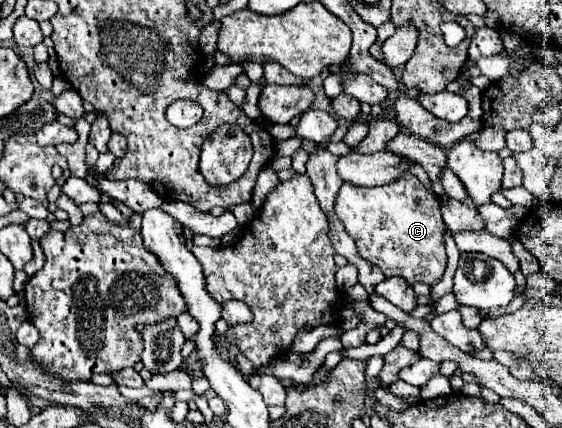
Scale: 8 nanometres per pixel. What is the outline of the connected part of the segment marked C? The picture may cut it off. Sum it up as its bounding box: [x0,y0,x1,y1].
[334,173,446,285]

